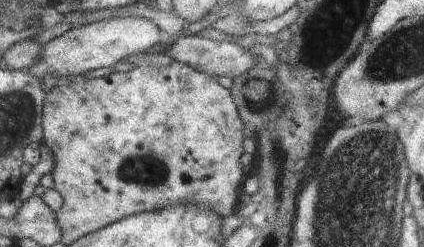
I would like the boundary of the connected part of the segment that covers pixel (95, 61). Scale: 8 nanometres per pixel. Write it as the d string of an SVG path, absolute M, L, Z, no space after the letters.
M114 17L84 26L76 26L64 35L44 44L42 59L34 72L50 72L54 77L84 76L90 70L115 67L128 55L152 52L160 44L160 28L146 17Z

